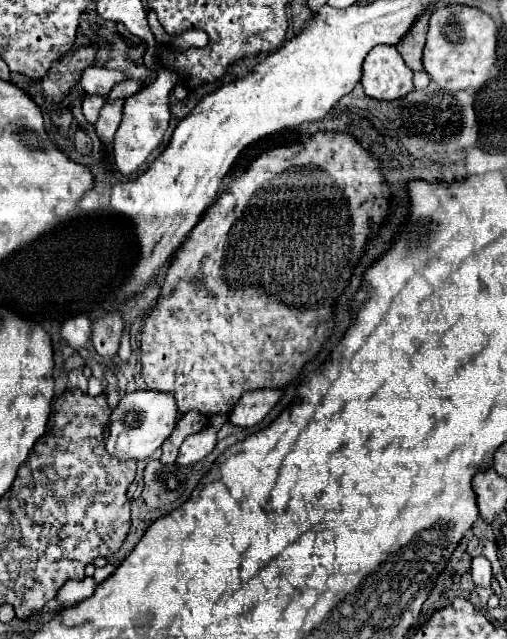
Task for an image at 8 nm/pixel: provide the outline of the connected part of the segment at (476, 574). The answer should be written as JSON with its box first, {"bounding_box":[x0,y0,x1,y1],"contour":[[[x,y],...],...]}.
{"bounding_box":[471,556,491,588],"contour":[[[483,556],[473,558],[471,574],[473,574],[473,582],[475,582],[479,588],[487,588],[487,586],[491,584],[491,564],[489,564],[489,560],[483,558]]]}

